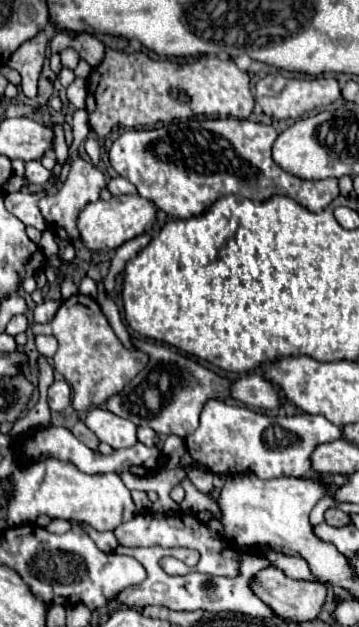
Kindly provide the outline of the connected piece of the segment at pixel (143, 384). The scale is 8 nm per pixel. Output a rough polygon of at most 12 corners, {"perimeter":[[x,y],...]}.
{"perimeter":[[132,336],[148,364],[106,408],[186,438],[230,380]]}

